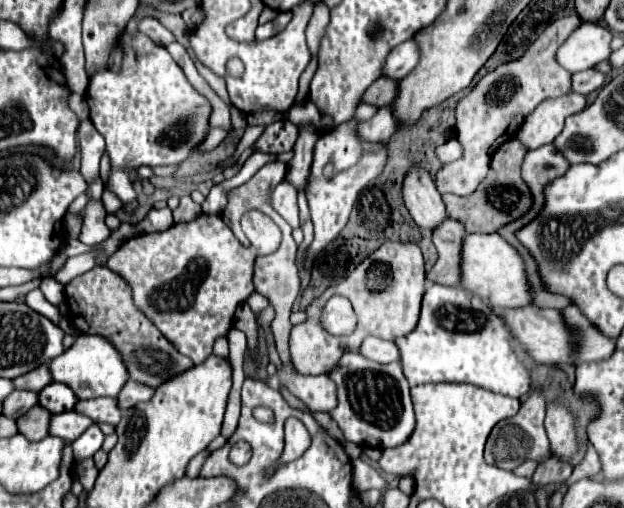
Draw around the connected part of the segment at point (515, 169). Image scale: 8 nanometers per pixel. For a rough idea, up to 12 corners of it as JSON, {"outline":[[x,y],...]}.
{"outline":[[505,141],[471,195],[443,195],[467,233],[495,233],[531,207],[525,147]]}

